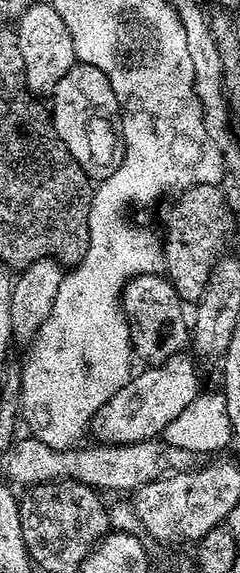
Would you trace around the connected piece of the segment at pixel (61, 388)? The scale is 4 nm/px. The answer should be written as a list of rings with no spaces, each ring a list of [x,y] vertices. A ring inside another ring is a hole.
[[[123,157],[119,158],[117,165],[99,182],[101,183],[90,195],[90,205],[88,213],[88,245],[84,257],[78,264],[71,266],[69,270],[63,274],[62,284],[59,292],[56,293],[55,304],[52,305],[51,312],[48,317],[39,325],[35,332],[32,342],[29,344],[30,352],[26,355],[26,364],[20,367],[20,419],[27,427],[29,434],[33,438],[44,441],[44,445],[48,445],[57,451],[69,451],[79,442],[78,438],[82,433],[86,433],[88,424],[93,418],[95,412],[98,411],[100,405],[104,401],[115,395],[124,384],[132,377],[130,371],[130,359],[132,360],[132,348],[130,345],[130,327],[126,324],[126,314],[122,311],[122,288],[125,287],[127,281],[135,275],[157,275],[165,272],[165,250],[161,236],[158,236],[150,229],[140,225],[134,225],[122,215],[128,209],[128,205],[139,203],[142,205],[152,205],[156,203],[162,196],[163,191],[146,191],[146,195],[142,195],[142,191],[138,191],[138,187],[134,187],[134,183],[130,183],[130,179],[122,179],[122,175],[126,175],[126,161]]]

